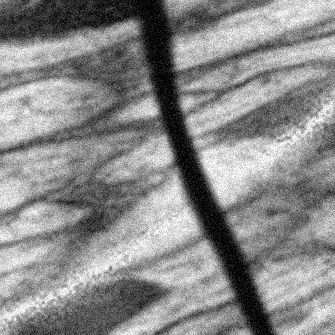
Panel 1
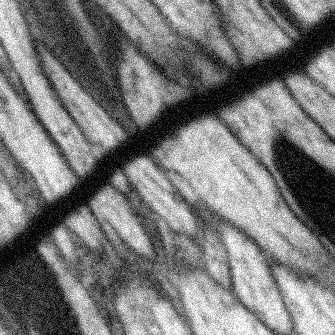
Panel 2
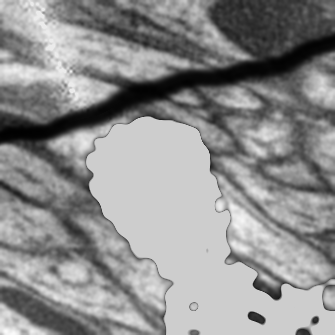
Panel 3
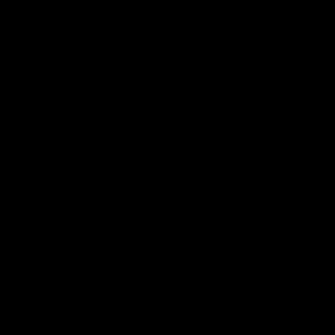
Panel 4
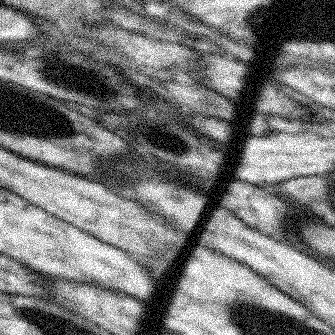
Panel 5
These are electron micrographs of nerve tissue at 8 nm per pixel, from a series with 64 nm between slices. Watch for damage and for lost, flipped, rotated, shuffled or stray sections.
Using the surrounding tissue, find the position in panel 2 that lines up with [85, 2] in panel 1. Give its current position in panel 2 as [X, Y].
[32, 297]

